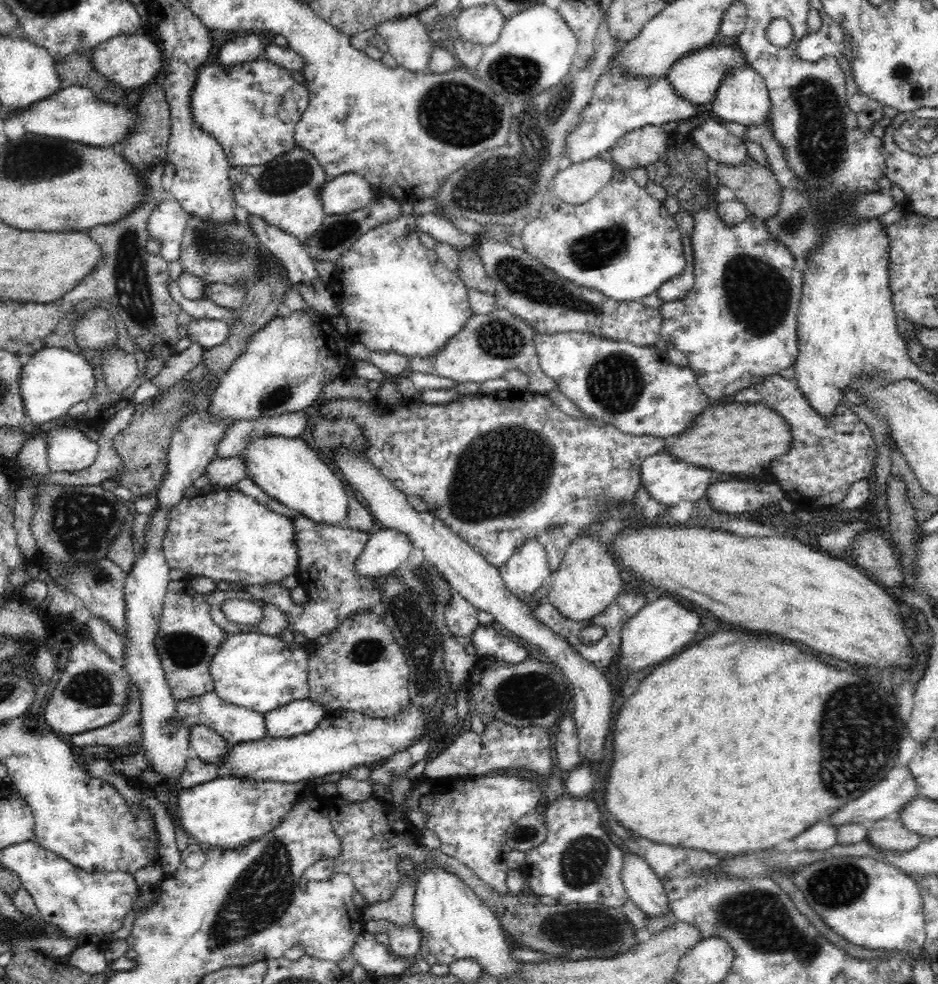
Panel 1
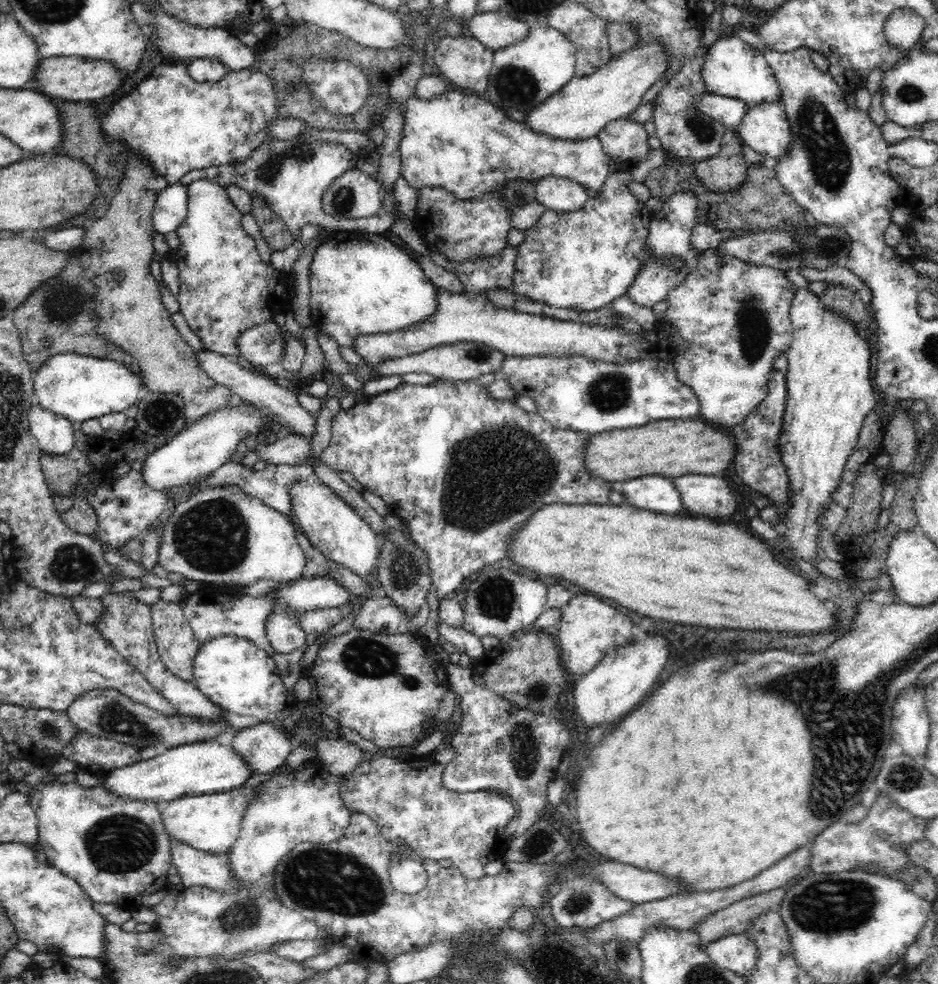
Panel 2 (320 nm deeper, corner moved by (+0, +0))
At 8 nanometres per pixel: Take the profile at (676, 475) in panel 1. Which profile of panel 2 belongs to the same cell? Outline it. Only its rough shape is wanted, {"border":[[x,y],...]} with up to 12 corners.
{"border":[[648,474],[623,481],[630,506],[683,512],[675,481]]}

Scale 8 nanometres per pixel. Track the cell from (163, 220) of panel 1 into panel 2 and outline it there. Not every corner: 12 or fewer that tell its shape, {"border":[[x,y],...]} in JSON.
{"border":[[168,185],[151,214],[155,232],[170,235],[187,215],[188,189]]}

